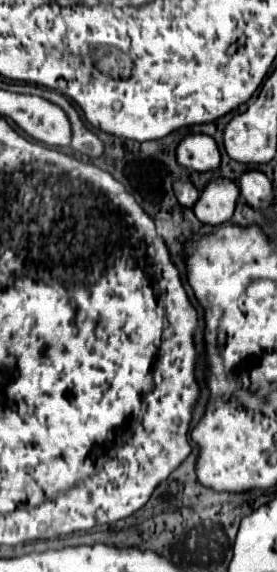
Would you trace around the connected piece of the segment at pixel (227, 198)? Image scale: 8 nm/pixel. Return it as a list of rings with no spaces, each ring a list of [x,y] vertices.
[[[215,180],[207,184],[207,188],[201,192],[193,212],[203,224],[209,226],[227,224],[235,212],[237,196],[239,196],[239,188],[233,182]]]

